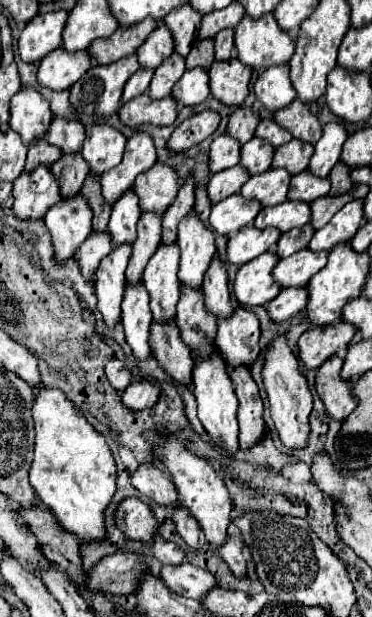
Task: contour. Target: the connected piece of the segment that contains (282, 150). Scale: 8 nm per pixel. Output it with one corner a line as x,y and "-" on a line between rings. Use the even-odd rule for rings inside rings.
292,138
292,142
276,148
272,168
286,168
294,176
294,174
308,168
308,162
310,162
312,154
314,154
312,144

